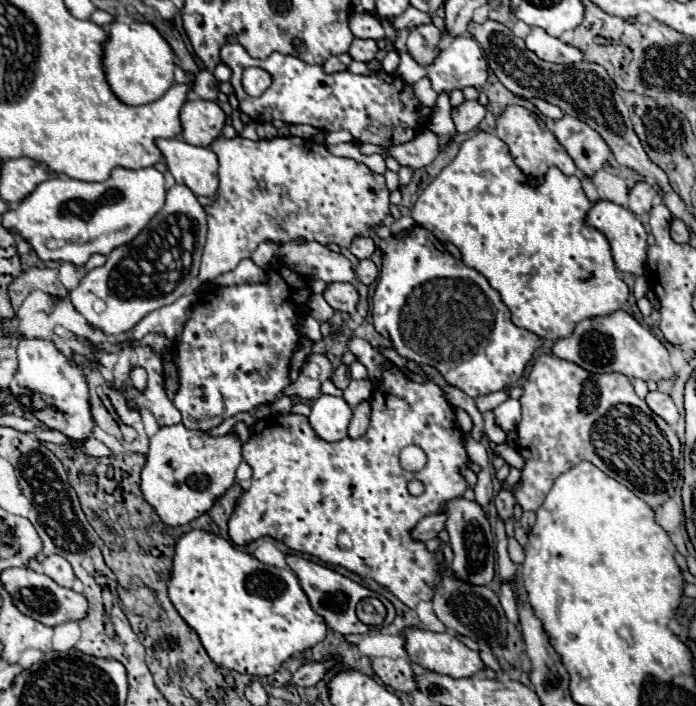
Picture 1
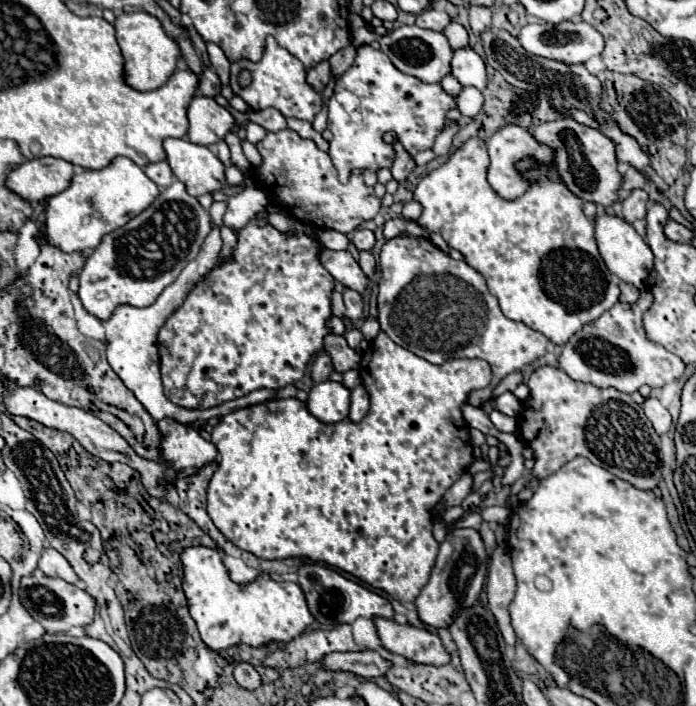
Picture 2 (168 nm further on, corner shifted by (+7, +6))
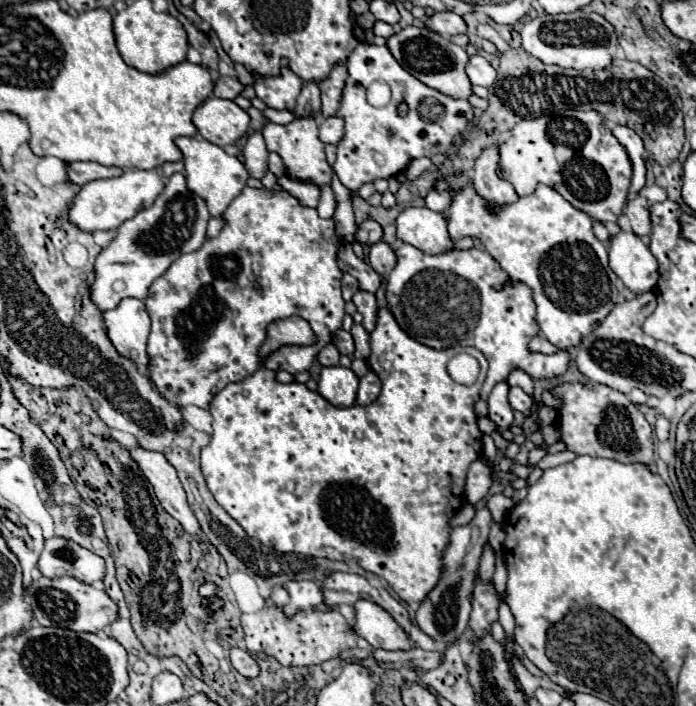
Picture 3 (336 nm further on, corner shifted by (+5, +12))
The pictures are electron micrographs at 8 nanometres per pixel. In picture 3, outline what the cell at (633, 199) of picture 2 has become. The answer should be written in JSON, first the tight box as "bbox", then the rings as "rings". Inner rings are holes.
{"bbox":[624,194,650,236],"rings":[[[638,194],[634,200],[630,200],[624,208],[624,214],[630,218],[632,224],[632,232],[636,232],[638,236],[650,234],[650,214],[648,214],[648,202],[642,194]]]}

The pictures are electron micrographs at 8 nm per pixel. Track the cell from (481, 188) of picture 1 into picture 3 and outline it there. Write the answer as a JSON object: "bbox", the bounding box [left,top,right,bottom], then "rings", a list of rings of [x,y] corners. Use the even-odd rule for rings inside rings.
{"bbox":[436,172,618,350],"rings":[[[454,172],[446,178],[436,180],[436,190],[452,192],[452,204],[444,212],[448,222],[448,232],[452,240],[478,238],[484,250],[502,266],[508,280],[514,284],[526,284],[532,288],[532,298],[536,302],[536,322],[542,334],[566,350],[578,346],[580,338],[586,336],[596,324],[600,324],[608,312],[618,302],[618,276],[608,268],[606,246],[592,232],[592,218],[574,208],[566,198],[562,198],[554,188],[540,184],[530,196],[522,196],[514,204],[502,204],[490,208],[490,202],[480,196],[466,172]]]}

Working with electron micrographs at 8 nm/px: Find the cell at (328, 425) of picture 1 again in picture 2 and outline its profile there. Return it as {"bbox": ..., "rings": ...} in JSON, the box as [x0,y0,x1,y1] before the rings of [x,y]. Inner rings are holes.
{"bbox":[308,382,350,424],"rings":[[[318,382],[308,394],[308,410],[322,422],[334,424],[348,416],[350,390],[342,382]]]}

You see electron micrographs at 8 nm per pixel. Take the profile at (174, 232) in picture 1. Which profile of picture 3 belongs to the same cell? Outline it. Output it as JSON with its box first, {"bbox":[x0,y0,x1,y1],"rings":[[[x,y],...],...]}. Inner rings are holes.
{"bbox":[90,176,210,310],"rings":[[[170,176],[156,202],[140,210],[134,218],[122,222],[114,240],[98,254],[94,262],[90,300],[100,310],[116,308],[116,304],[126,296],[144,300],[150,284],[158,276],[162,276],[174,260],[178,260],[182,254],[194,252],[196,248],[200,248],[200,244],[204,244],[208,220],[210,212],[206,202],[194,192],[188,196],[184,176]]]}

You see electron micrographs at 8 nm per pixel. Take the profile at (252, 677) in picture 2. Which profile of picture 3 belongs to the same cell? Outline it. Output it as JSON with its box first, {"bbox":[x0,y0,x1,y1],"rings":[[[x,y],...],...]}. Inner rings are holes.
{"bbox":[230,648,260,678],"rings":[[[232,648],[230,650],[230,660],[232,660],[232,666],[246,678],[254,678],[260,668],[258,668],[258,662],[242,648]]]}

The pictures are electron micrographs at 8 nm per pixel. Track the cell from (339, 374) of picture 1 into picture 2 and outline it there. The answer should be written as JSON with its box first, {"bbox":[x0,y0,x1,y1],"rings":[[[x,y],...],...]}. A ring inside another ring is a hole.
{"bbox":[324,334,360,372],"rings":[[[328,334],[326,340],[324,340],[324,348],[326,348],[326,352],[332,358],[334,370],[348,372],[352,368],[358,368],[358,364],[360,364],[360,352],[358,350],[352,350],[348,346],[348,342],[344,340],[344,336]]]}

